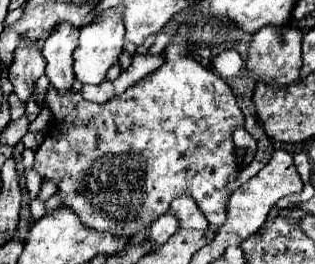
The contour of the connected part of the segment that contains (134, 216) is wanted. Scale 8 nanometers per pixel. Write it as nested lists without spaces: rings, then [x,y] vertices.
[[[180,26],[178,28],[178,34],[176,34],[176,42],[172,46],[168,46],[164,50],[166,54],[166,62],[152,74],[148,74],[144,80],[136,82],[134,86],[130,86],[124,94],[112,98],[110,102],[106,104],[94,104],[94,102],[88,102],[82,98],[80,92],[72,92],[68,90],[64,96],[58,96],[54,94],[54,88],[48,90],[48,98],[46,98],[46,106],[52,110],[52,126],[46,134],[46,140],[42,142],[42,146],[36,150],[36,162],[32,166],[32,170],[42,178],[42,180],[52,180],[56,186],[58,186],[58,192],[62,194],[62,204],[68,206],[70,210],[74,210],[78,214],[78,218],[82,220],[82,224],[90,230],[96,230],[96,232],[110,232],[112,236],[118,236],[118,238],[132,238],[136,236],[138,232],[146,230],[150,224],[156,222],[158,216],[166,214],[172,200],[182,196],[182,194],[190,194],[196,202],[196,206],[202,210],[202,214],[206,216],[206,220],[212,224],[212,226],[220,226],[224,220],[226,220],[226,202],[228,202],[228,194],[226,194],[226,184],[230,180],[236,180],[238,178],[238,170],[236,170],[236,154],[234,154],[234,142],[233,131],[237,128],[243,127],[245,118],[237,105],[236,98],[232,94],[232,88],[222,80],[218,78],[218,74],[214,74],[212,70],[204,68],[200,62],[196,62],[192,56],[190,56],[190,50],[188,50],[188,42],[184,38],[190,38],[192,36],[192,28],[190,26]]]

